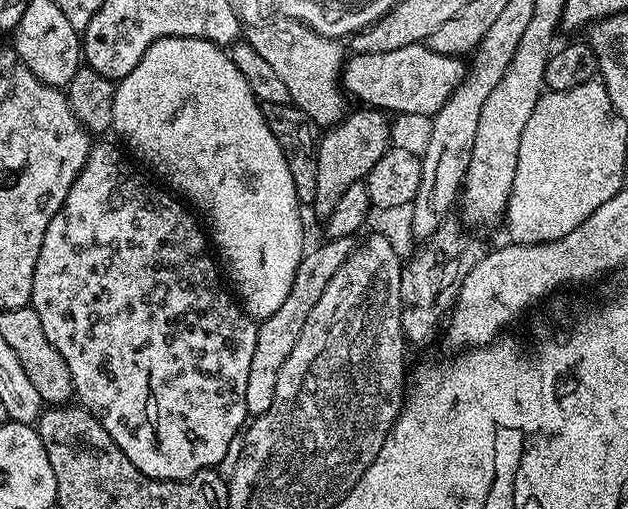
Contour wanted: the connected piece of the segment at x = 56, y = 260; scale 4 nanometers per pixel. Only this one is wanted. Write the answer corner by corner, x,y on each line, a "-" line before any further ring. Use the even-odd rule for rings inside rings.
109,140
98,141
101,142
98,146
97,143
90,145
87,160
78,172
75,184
71,184
71,192
67,192
67,200
63,200
59,212
55,212
51,224
47,224
47,232
43,232
43,248
39,248
39,260
35,264
31,288
31,305
43,324
43,336
47,336
47,340
55,344
55,352
67,360
67,372
71,372
76,401
91,416
95,416
103,428
107,428
111,440
123,448
123,456
127,456
127,460
131,460
131,464
135,464
143,476
160,482
182,482
201,470
220,467
220,462
224,463
227,459
231,440
238,438
246,425
247,375
251,373
251,356
255,356
258,323
245,313
228,289
225,291
221,287
222,275
218,263
211,253
206,231
194,211
168,189
160,185
152,186
132,166
134,163
128,157
125,159
111,143
105,141

